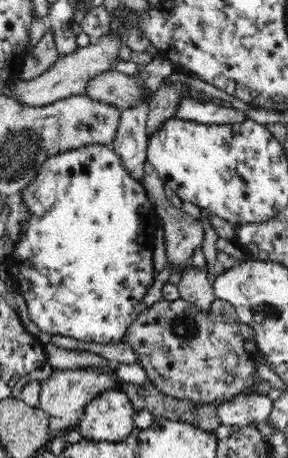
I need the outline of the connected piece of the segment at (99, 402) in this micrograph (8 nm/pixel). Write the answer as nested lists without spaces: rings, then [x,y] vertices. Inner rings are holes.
[[[121,389],[106,391],[88,403],[86,410],[79,416],[78,431],[86,440],[121,442],[136,427],[136,414],[129,398]]]

